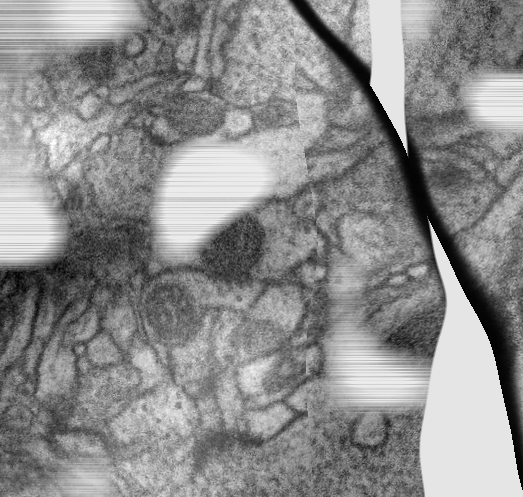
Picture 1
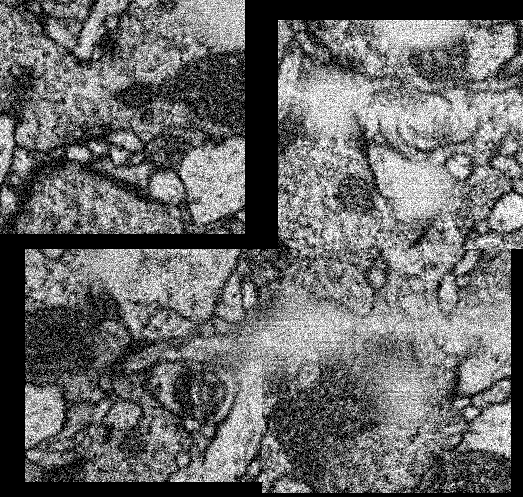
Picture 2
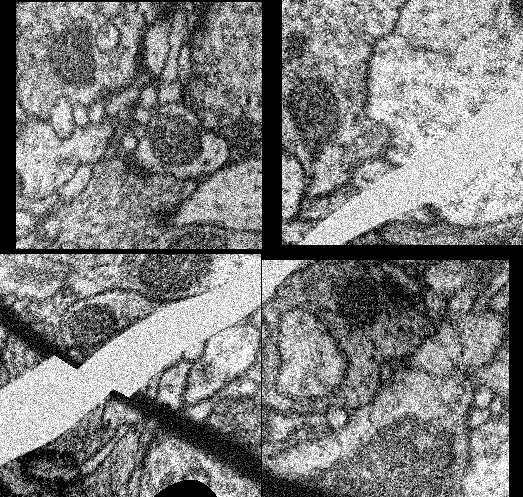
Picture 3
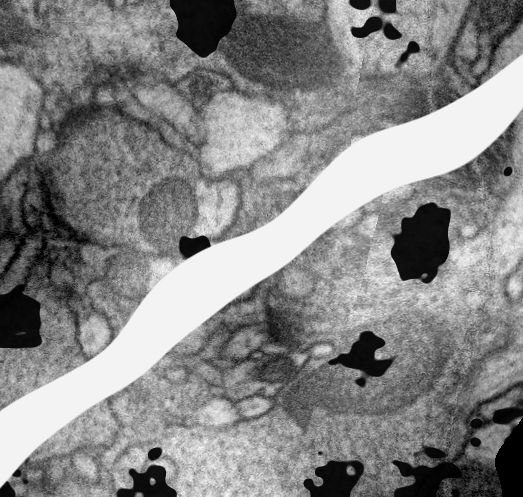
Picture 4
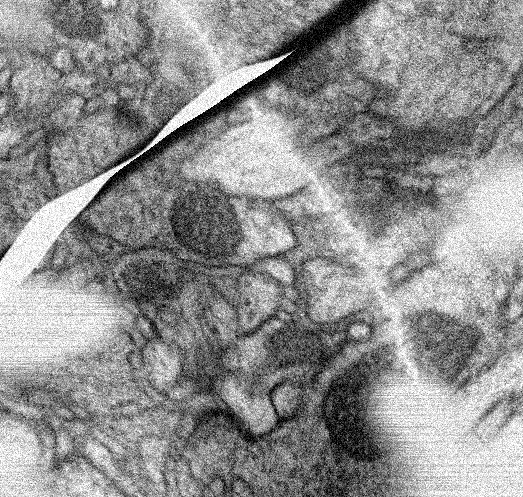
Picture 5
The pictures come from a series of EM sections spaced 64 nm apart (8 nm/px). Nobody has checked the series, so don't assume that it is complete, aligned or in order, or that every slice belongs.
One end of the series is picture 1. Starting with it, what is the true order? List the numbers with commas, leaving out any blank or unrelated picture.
1, 3, 5, 4, 2

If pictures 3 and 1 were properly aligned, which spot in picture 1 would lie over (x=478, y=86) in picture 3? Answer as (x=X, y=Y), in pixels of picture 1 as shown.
(x=464, y=5)

